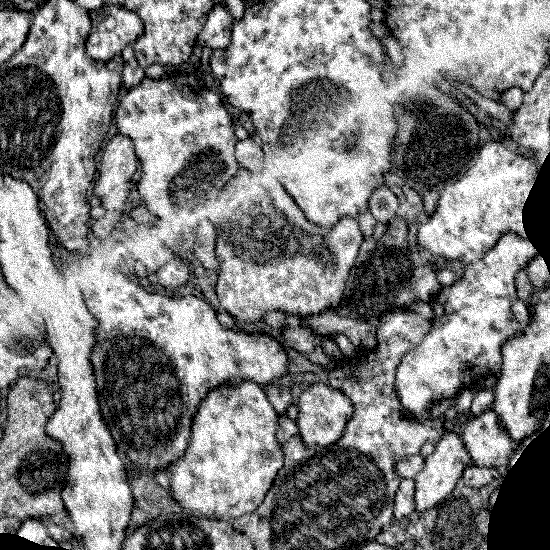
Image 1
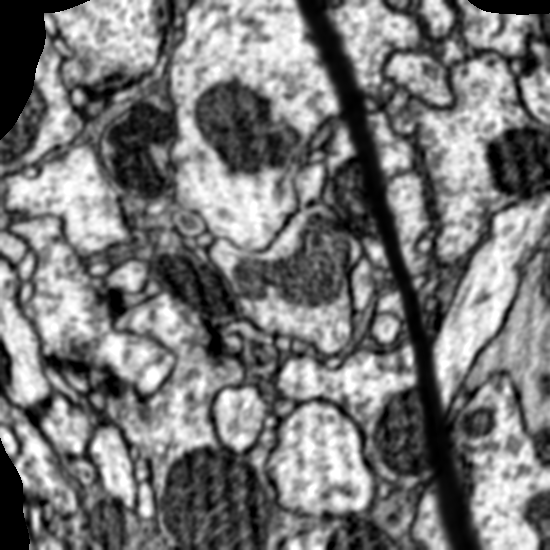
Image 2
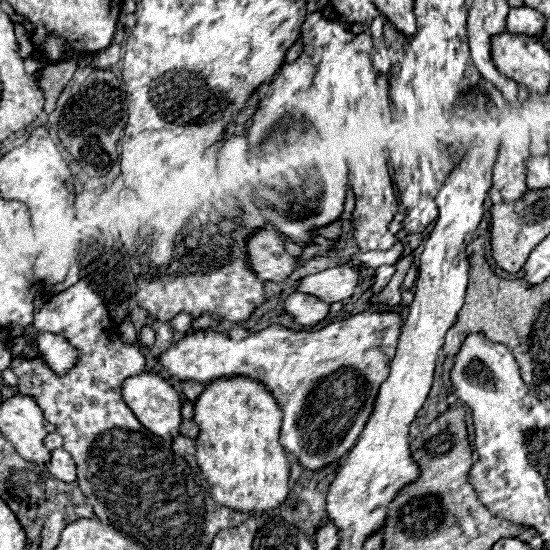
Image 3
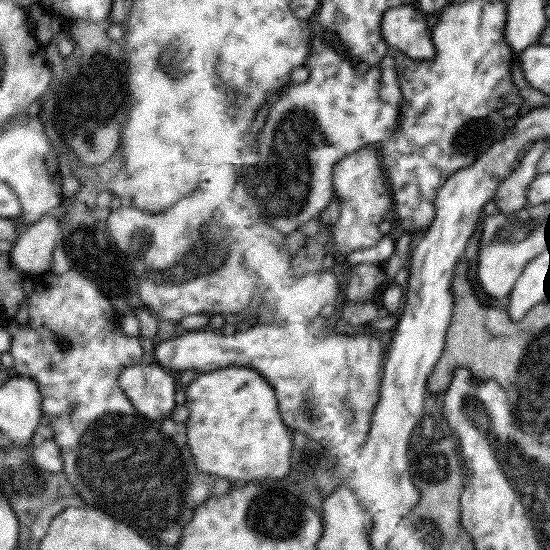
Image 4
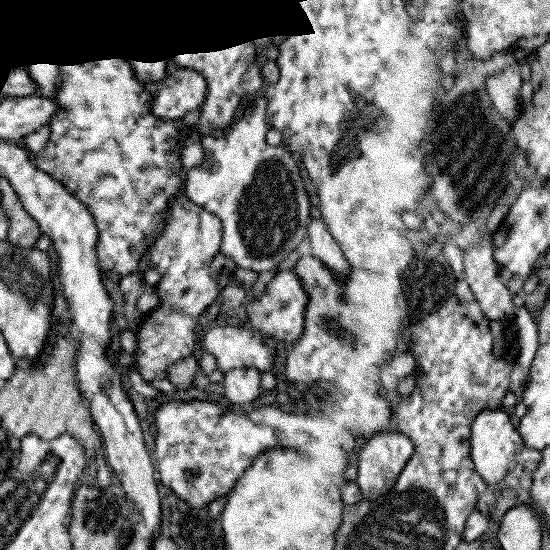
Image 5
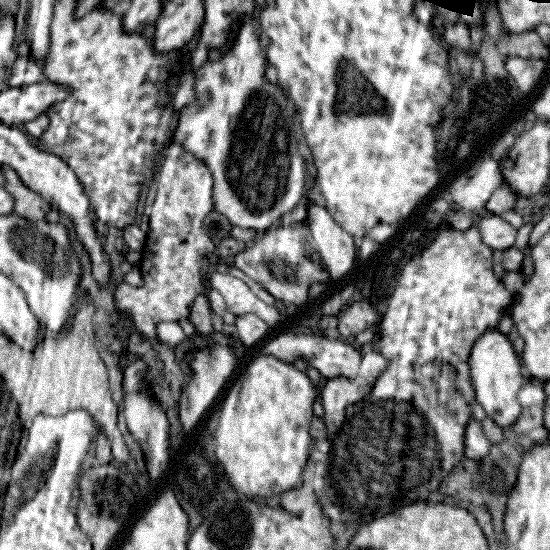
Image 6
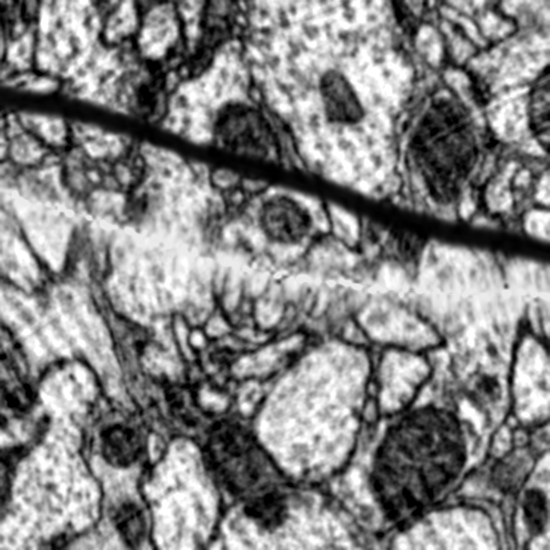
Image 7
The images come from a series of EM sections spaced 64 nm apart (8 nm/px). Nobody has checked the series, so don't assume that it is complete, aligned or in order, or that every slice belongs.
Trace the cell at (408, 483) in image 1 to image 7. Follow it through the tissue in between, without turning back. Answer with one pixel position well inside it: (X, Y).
(502, 443)

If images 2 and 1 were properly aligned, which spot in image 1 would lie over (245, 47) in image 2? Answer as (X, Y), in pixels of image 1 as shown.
(307, 45)

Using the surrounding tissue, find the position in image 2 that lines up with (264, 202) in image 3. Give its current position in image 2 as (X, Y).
(358, 229)

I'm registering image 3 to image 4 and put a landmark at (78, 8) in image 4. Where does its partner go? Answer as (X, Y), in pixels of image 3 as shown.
(77, 32)

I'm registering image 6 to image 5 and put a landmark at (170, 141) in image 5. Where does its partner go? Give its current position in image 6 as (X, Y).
(165, 81)

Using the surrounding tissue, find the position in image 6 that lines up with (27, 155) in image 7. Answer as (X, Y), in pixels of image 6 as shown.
(37, 214)

